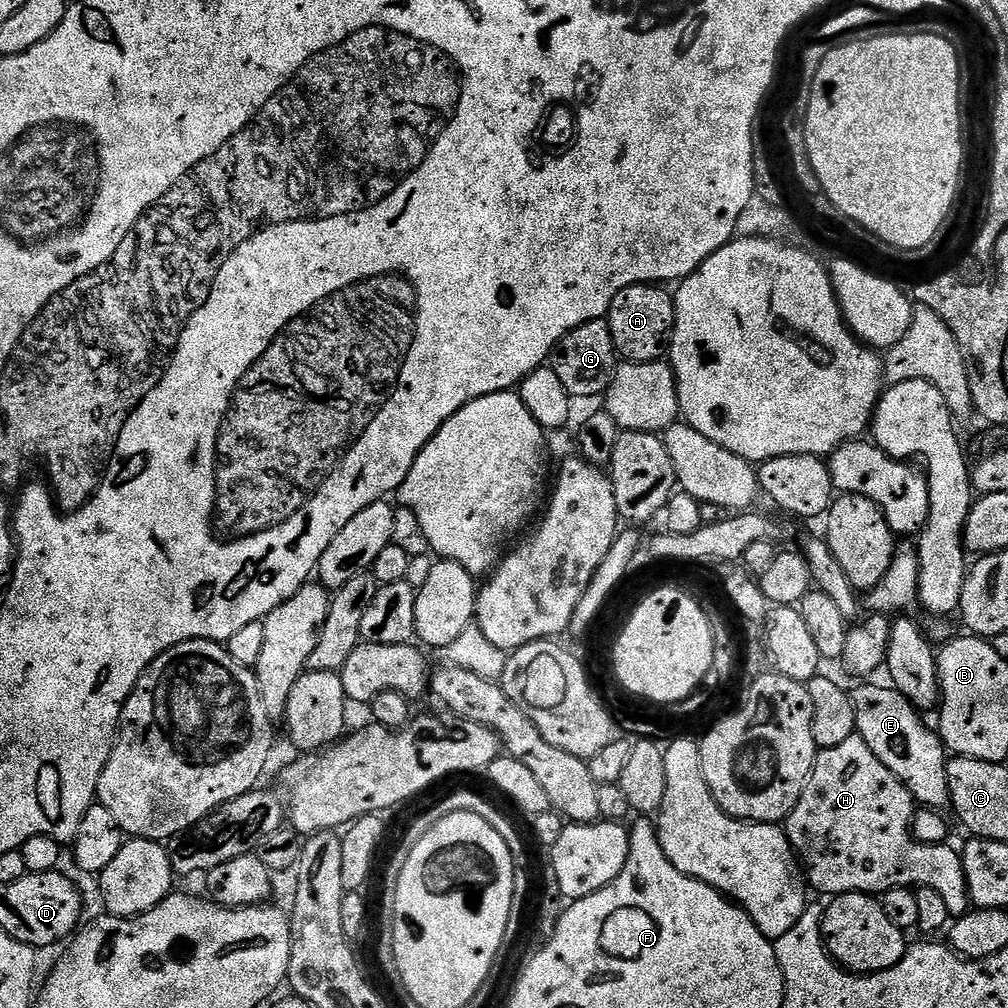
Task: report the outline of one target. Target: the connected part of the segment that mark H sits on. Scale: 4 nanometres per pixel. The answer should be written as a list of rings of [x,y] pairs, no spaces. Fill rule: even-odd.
[[[861,736],[846,738],[842,746],[819,749],[812,777],[806,782],[802,798],[798,798],[786,821],[788,840],[806,873],[811,891],[825,892],[828,898],[835,898],[847,892],[883,894],[891,888],[929,888],[944,899],[949,917],[967,914],[970,901],[963,855],[957,849],[955,852],[951,843],[923,844],[913,838],[912,817],[917,811],[918,805],[910,790],[906,790],[906,786],[882,766],[874,750],[866,746]]]

